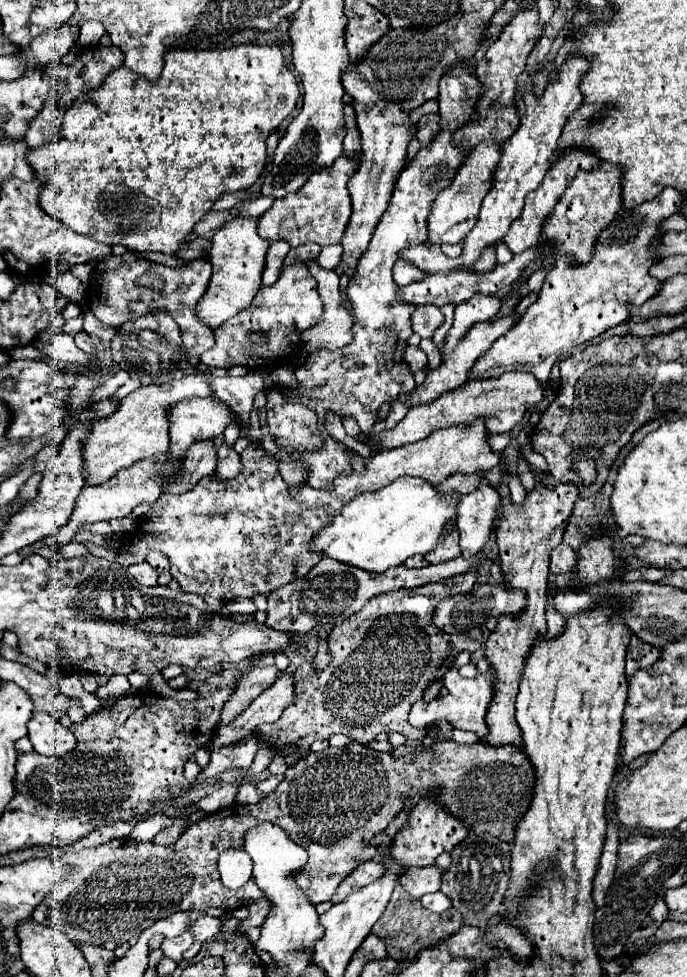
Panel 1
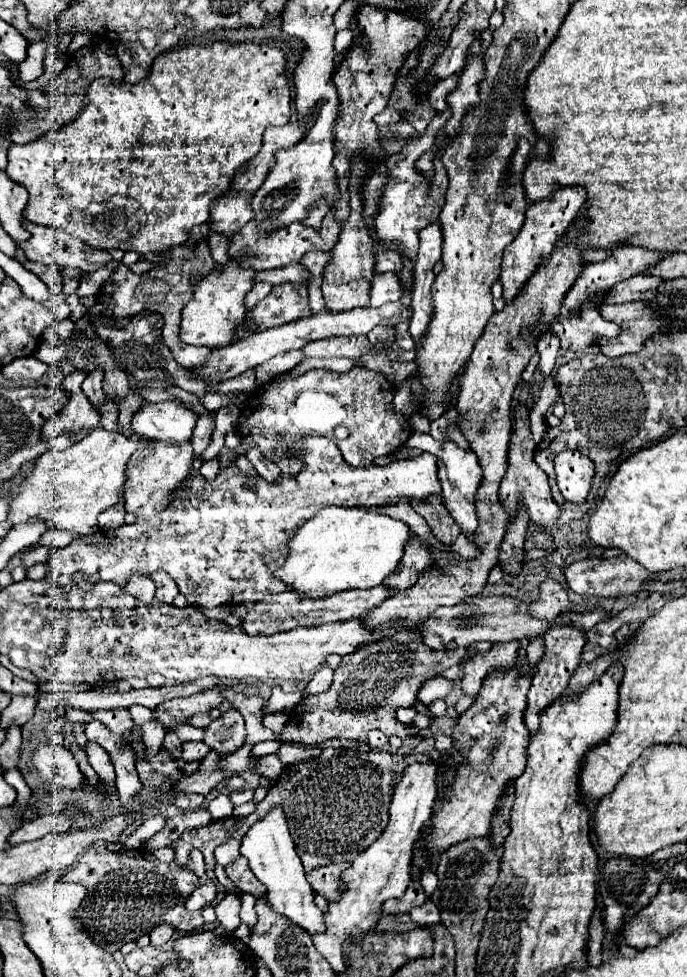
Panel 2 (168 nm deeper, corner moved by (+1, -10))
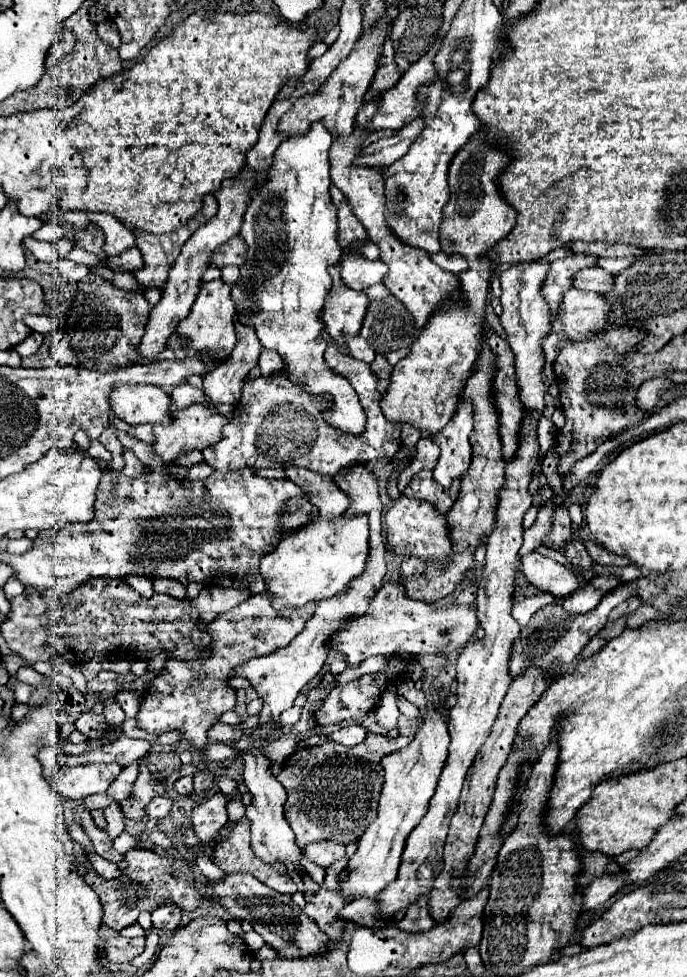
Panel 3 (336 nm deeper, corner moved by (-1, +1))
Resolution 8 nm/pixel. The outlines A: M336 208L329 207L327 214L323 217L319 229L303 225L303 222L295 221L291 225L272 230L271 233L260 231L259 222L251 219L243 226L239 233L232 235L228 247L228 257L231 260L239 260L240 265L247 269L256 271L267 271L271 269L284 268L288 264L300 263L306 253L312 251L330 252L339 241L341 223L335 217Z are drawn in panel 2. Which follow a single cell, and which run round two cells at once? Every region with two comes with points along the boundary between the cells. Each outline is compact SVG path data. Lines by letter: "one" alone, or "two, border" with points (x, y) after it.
A: one

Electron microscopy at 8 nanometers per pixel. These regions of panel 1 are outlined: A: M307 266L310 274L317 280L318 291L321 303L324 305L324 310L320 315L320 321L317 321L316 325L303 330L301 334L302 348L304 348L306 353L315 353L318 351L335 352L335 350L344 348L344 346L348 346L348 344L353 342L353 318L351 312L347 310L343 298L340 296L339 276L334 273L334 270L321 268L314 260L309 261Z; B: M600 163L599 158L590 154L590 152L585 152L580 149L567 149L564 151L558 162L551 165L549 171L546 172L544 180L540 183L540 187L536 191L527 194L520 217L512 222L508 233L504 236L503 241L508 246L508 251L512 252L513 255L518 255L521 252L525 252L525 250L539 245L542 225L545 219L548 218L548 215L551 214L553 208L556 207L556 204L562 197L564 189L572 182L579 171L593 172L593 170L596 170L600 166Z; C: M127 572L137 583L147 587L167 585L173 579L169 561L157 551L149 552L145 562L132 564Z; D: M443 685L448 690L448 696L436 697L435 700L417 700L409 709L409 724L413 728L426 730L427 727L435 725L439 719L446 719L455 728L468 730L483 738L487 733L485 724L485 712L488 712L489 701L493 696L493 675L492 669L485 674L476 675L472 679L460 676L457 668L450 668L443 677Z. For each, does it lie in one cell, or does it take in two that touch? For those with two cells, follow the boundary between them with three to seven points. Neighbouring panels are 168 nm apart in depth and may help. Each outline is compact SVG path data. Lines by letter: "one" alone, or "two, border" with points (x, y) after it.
A: one
B: one
C: two, border (145, 562), (157, 575), (157, 584)
D: one

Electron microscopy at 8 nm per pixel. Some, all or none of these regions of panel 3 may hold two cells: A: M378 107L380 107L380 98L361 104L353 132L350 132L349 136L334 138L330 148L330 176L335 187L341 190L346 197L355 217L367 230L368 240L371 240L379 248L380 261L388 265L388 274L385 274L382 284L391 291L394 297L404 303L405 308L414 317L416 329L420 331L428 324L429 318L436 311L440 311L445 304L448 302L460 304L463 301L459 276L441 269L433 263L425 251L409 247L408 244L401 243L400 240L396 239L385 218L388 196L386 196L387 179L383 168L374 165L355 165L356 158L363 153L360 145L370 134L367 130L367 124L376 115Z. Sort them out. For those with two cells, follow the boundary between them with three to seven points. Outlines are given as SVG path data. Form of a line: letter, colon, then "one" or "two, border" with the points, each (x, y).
A: one

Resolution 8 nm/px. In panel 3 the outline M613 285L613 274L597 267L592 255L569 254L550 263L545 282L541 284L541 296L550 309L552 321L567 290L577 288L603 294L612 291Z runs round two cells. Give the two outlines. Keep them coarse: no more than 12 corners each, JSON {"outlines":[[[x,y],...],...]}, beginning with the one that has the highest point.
{"outlines":[[[569,254],[550,263],[541,296],[557,317],[573,275],[593,266],[592,255]],[[597,266],[573,275],[573,288],[612,291],[613,274]]]}

